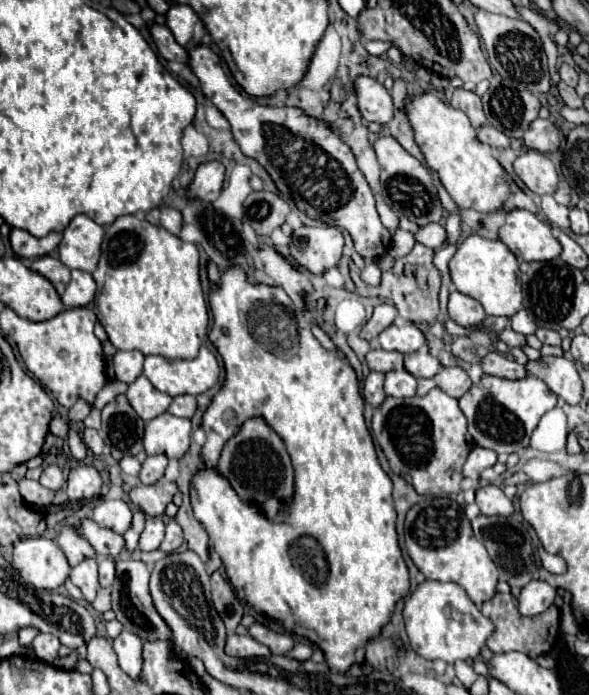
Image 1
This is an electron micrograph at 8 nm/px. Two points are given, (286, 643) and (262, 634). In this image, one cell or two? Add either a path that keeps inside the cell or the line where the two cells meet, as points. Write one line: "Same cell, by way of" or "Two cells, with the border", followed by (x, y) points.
Same cell, by way of (273, 640)

